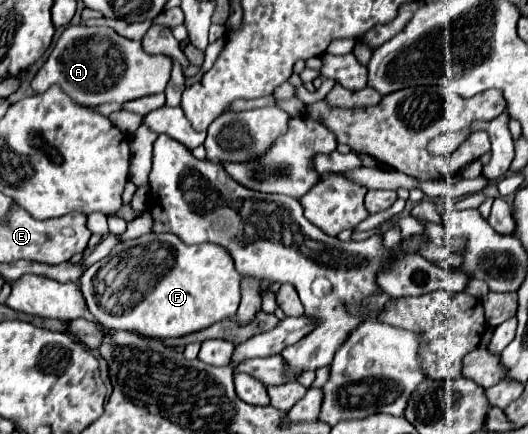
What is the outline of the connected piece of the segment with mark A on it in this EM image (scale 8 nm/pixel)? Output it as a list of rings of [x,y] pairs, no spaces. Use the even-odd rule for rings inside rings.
[[[69,26],[57,40],[53,52],[33,78],[31,86],[35,92],[45,92],[53,84],[59,84],[65,94],[83,106],[99,106],[105,102],[125,104],[129,100],[163,92],[169,82],[169,74],[171,58],[163,54],[147,54],[141,48],[141,42],[127,40],[107,26]],[[93,38],[97,40],[97,46],[93,46]],[[103,42],[109,42],[109,46],[105,48]]]

